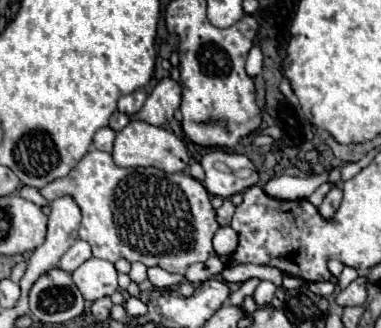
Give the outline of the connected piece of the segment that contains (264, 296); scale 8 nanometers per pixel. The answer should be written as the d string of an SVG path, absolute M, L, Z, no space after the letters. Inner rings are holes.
M268 280L261 281L255 292L253 298L256 300L258 306L264 306L264 304L271 304L272 299L275 296L276 286Z

